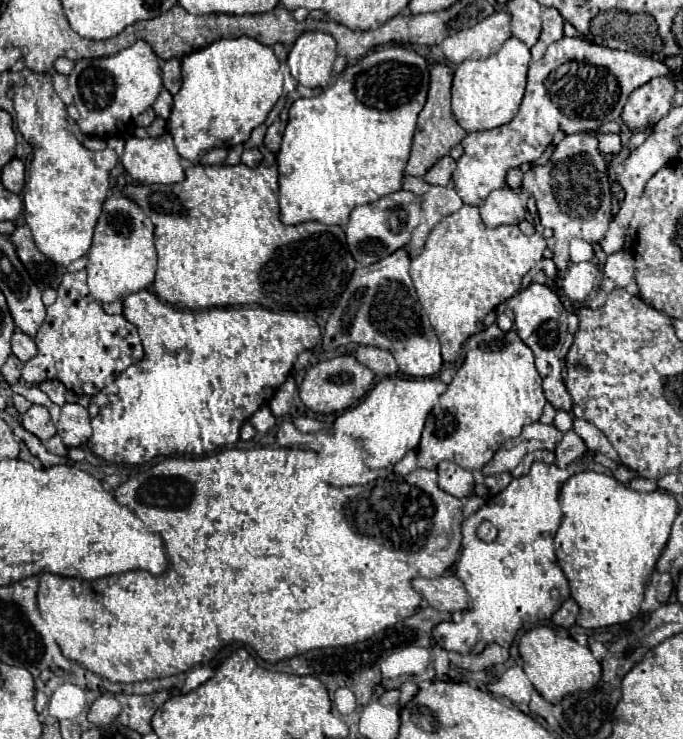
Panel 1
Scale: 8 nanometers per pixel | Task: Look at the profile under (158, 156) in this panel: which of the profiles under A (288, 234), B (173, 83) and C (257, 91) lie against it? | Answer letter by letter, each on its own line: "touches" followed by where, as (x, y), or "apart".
A: touches (162, 183)
B: apart
C: touches (176, 148)

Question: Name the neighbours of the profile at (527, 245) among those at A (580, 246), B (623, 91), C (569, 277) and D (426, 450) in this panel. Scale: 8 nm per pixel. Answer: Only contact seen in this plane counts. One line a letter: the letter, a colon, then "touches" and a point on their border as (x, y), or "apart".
A: apart
B: touches (473, 206)
C: apart
D: touches (472, 336)

